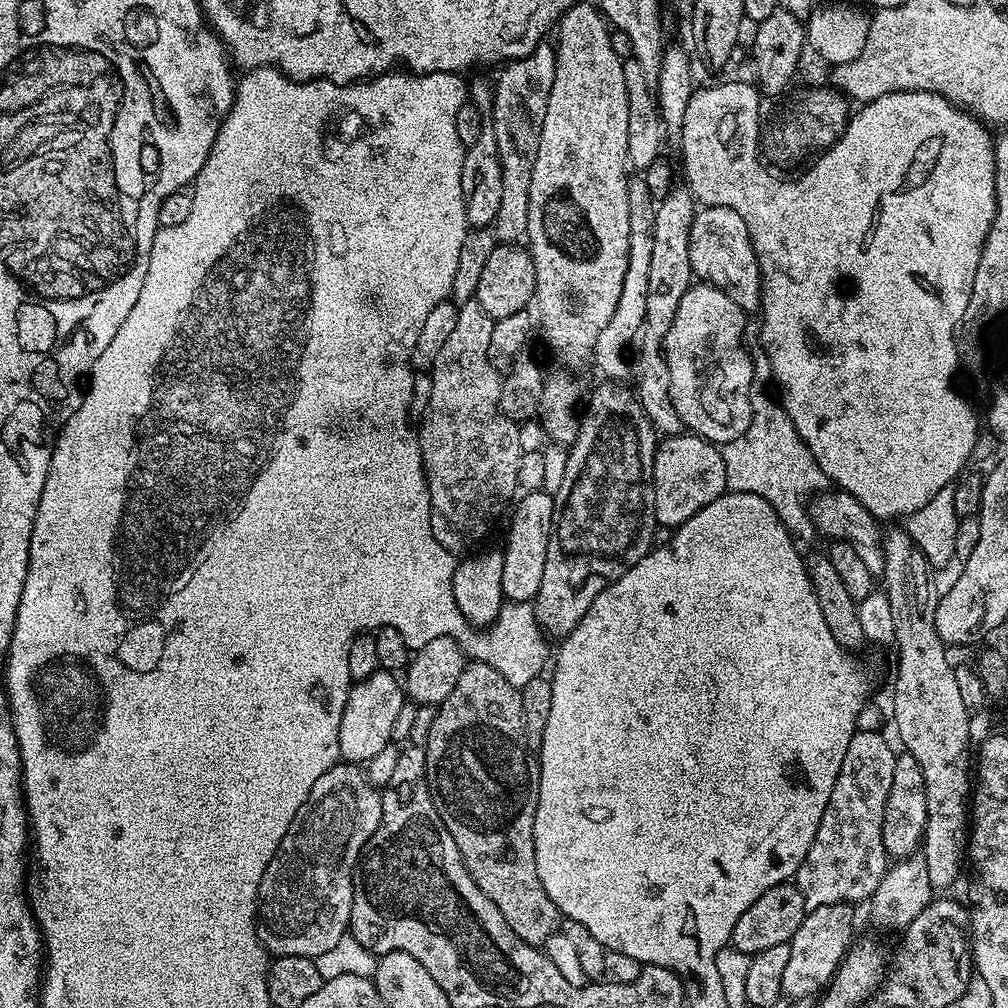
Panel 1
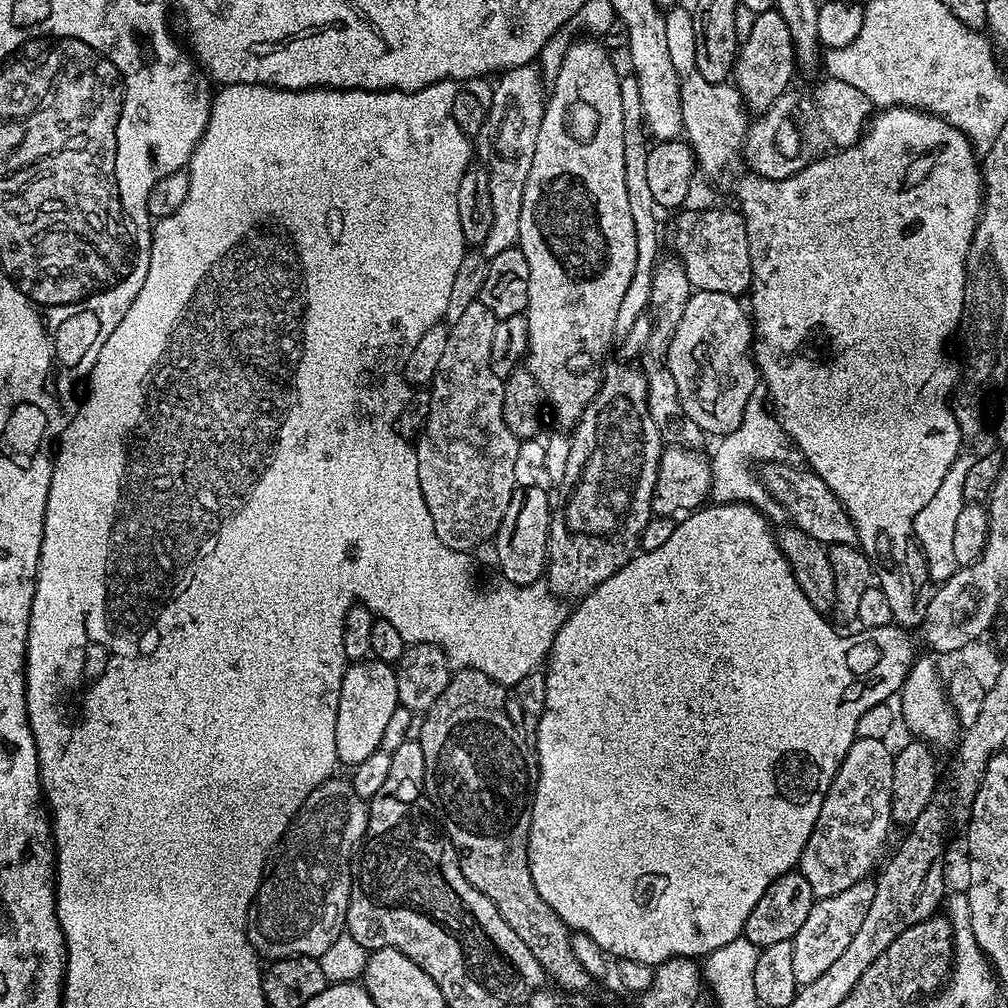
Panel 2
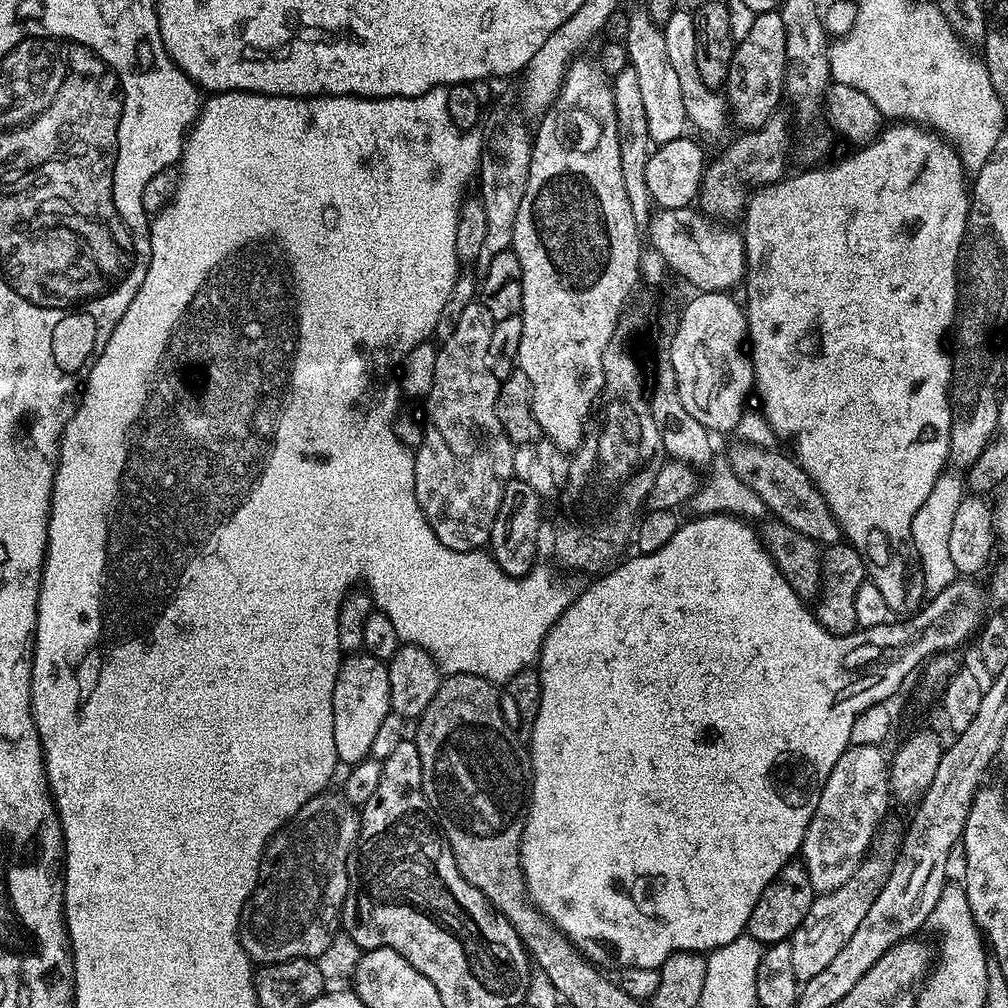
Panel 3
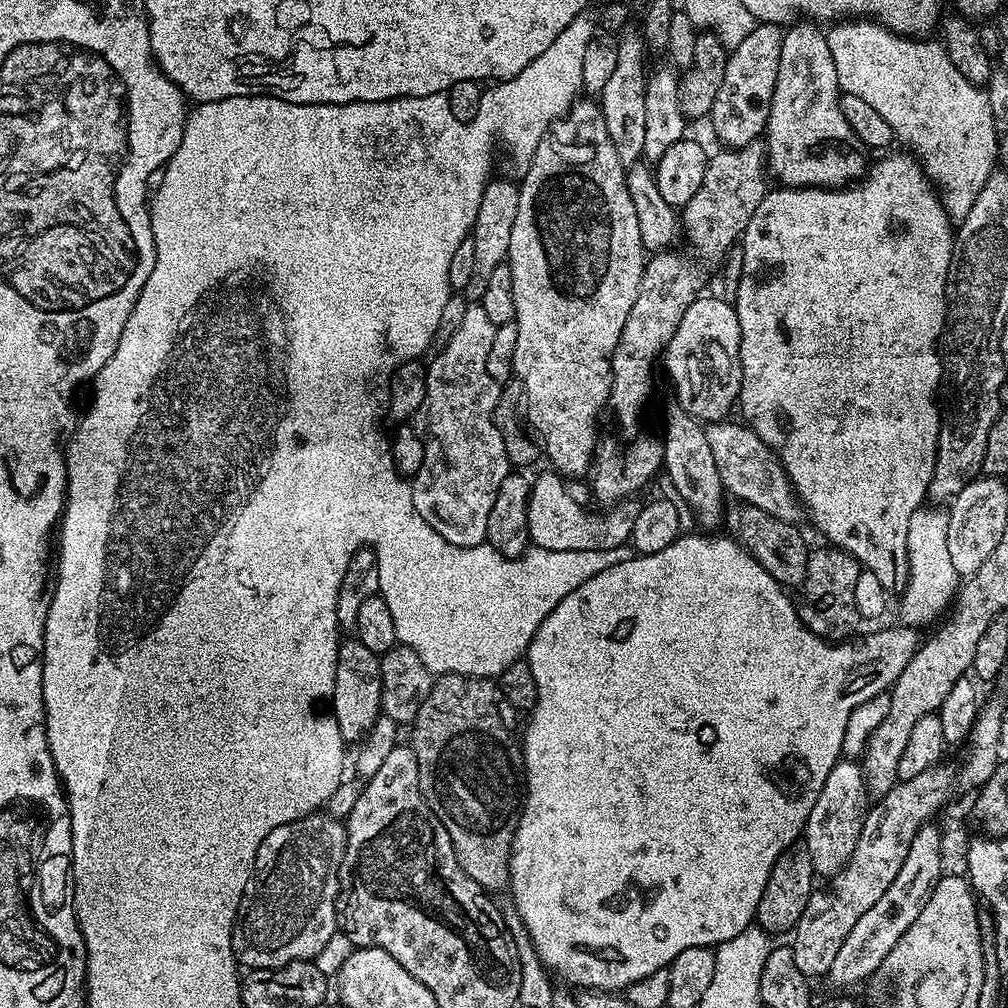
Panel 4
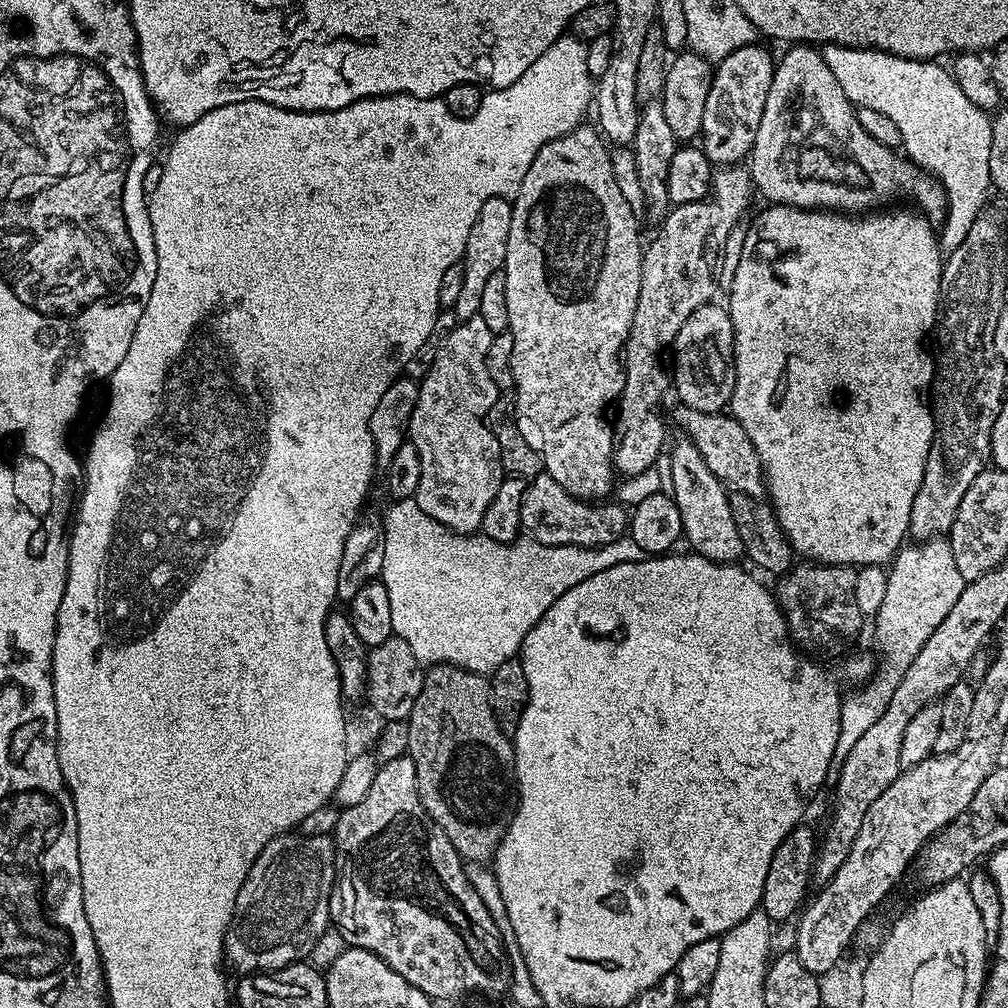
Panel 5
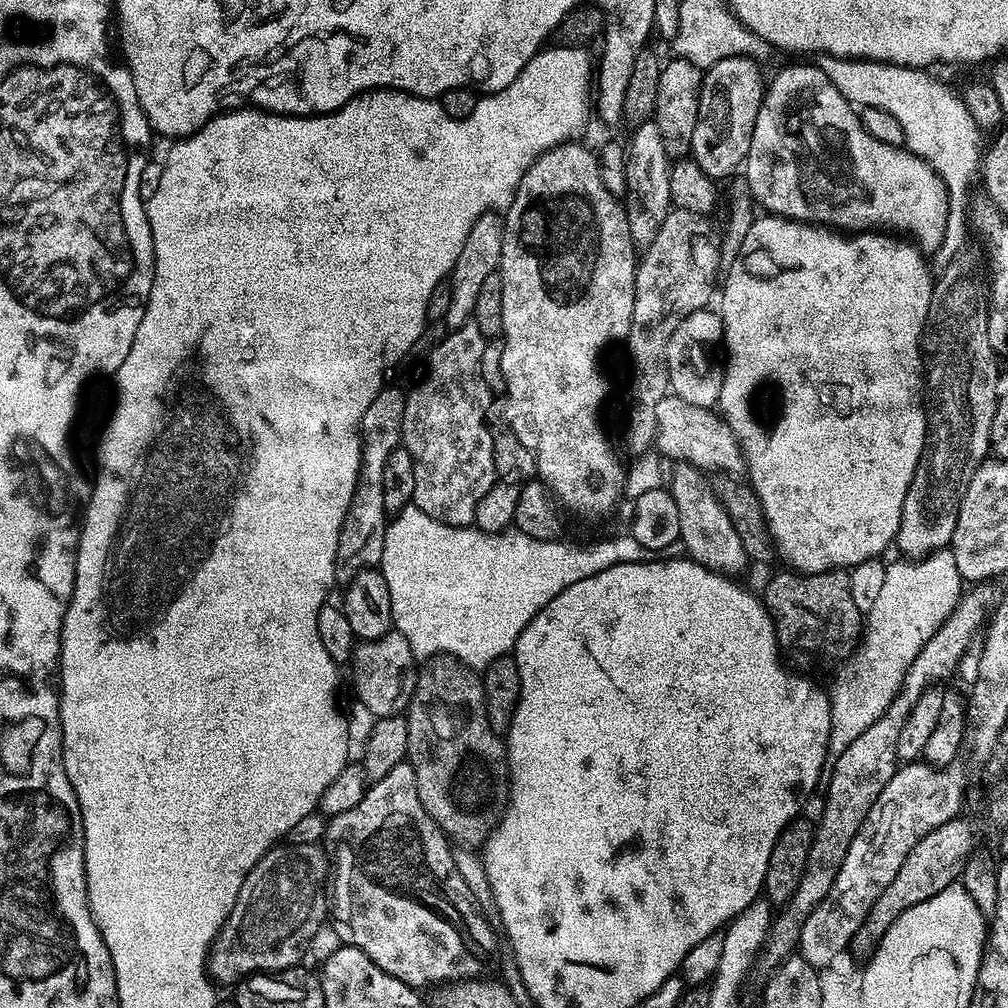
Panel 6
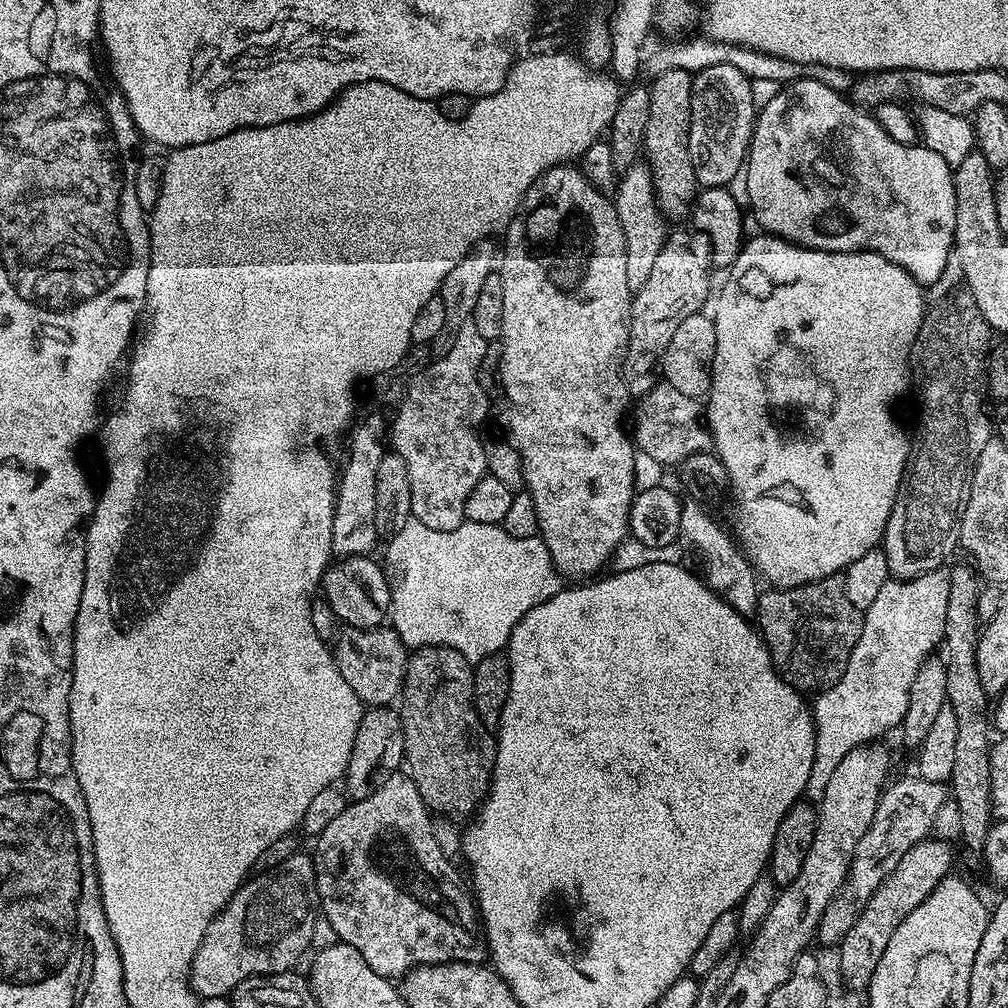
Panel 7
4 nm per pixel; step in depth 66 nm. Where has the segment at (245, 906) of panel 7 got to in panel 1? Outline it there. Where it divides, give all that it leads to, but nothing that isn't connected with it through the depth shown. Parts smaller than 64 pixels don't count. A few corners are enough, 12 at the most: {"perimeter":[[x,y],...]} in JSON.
{"perimeter":[[359,763],[326,770],[266,866],[256,933],[317,957],[349,931],[382,822]]}

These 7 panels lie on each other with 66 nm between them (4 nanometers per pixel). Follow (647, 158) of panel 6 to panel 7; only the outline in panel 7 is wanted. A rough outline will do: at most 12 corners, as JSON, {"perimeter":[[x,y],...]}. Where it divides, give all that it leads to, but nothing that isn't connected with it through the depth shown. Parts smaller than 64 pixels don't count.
{"perimeter":[[647,163],[623,169],[614,203],[626,282],[646,286],[666,239]]}

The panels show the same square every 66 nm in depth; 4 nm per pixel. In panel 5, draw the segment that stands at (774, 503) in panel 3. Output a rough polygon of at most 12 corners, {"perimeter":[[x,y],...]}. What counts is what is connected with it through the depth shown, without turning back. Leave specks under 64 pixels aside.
{"perimeter":[[677,407],[676,424],[725,489],[757,498],[764,467],[731,414]]}

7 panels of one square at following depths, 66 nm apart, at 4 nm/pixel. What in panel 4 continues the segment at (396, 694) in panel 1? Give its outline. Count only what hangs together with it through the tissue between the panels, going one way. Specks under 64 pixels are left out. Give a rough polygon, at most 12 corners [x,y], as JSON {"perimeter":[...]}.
{"perimeter":[[350,636],[330,710],[347,743],[381,715],[380,656]]}

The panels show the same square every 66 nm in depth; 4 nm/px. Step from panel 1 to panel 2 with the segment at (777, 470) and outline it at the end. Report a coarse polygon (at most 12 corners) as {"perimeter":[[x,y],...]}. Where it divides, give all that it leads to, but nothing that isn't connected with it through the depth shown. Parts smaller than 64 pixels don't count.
{"perimeter":[[760,382],[737,430],[711,455],[712,504],[750,504],[787,523],[750,464],[786,462],[792,443]]}

